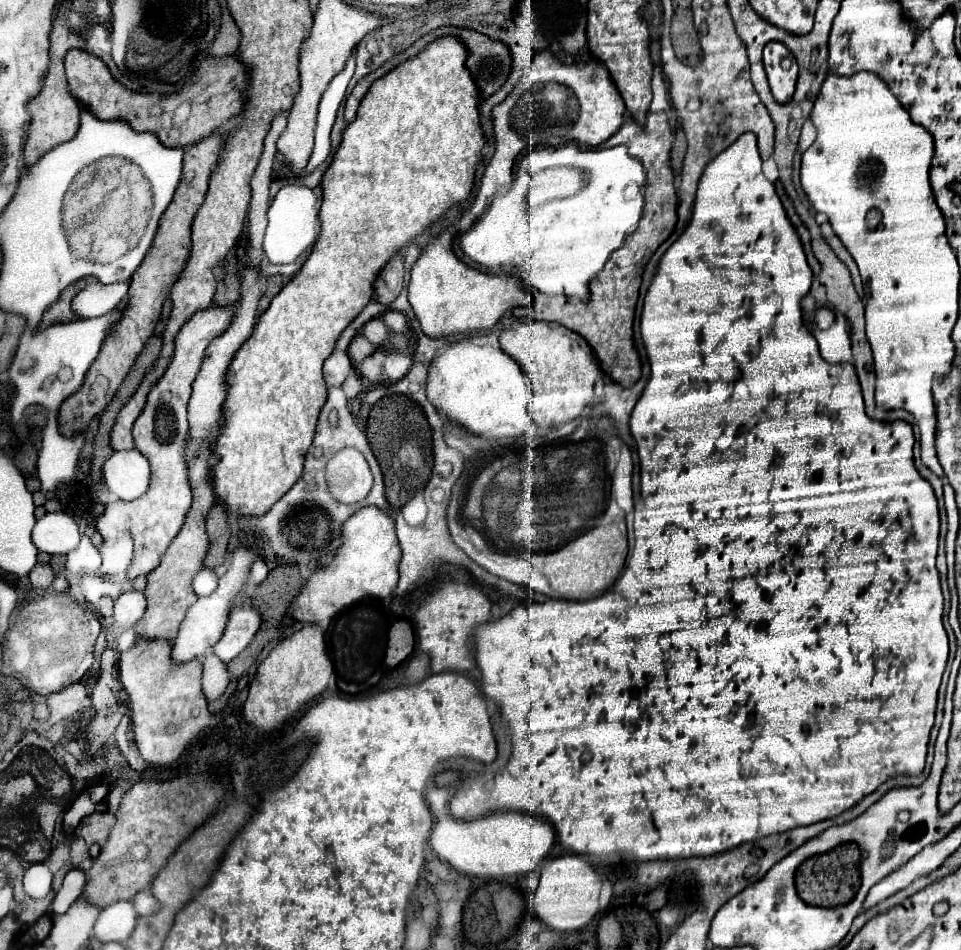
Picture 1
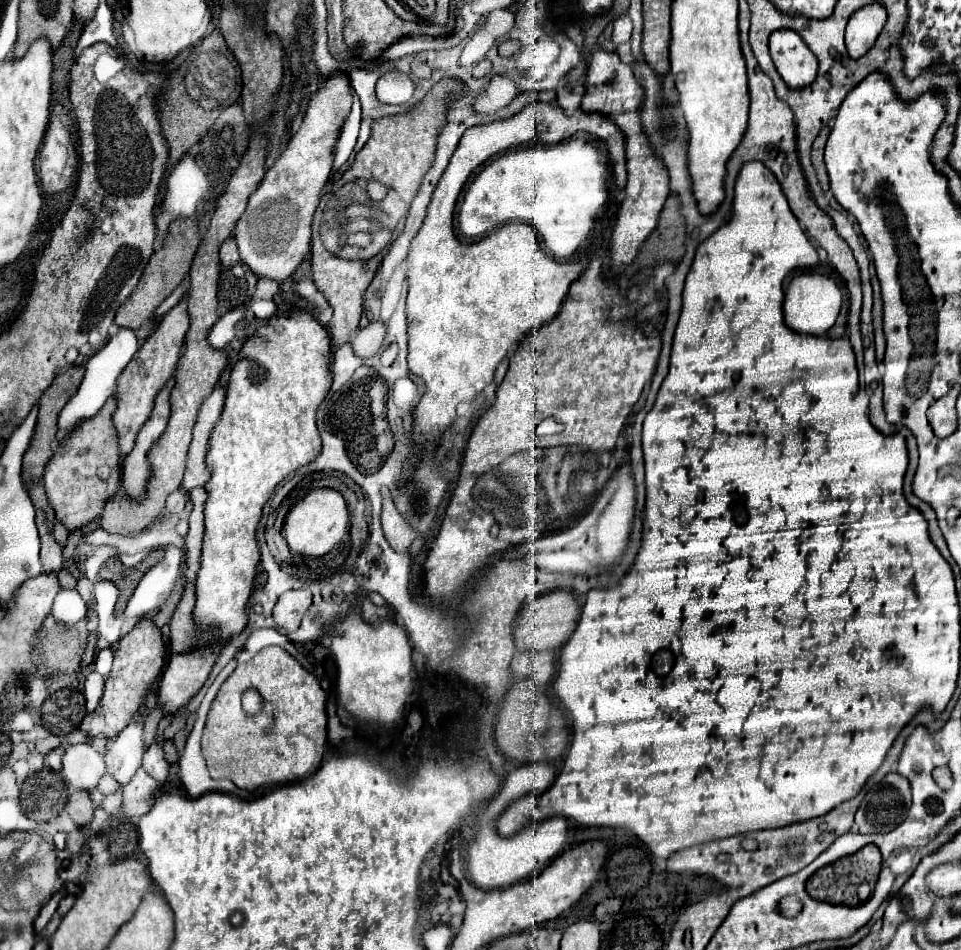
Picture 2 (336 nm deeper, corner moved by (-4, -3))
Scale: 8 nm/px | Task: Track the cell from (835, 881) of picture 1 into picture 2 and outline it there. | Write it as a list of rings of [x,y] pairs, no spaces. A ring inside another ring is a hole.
[[[867,845],[863,849],[859,849],[853,855],[847,855],[823,869],[819,869],[809,881],[807,881],[807,893],[813,899],[819,901],[827,901],[827,903],[841,903],[841,905],[859,905],[859,897],[857,897],[857,887],[867,881],[871,887],[877,883],[881,871],[881,851],[875,845]]]

